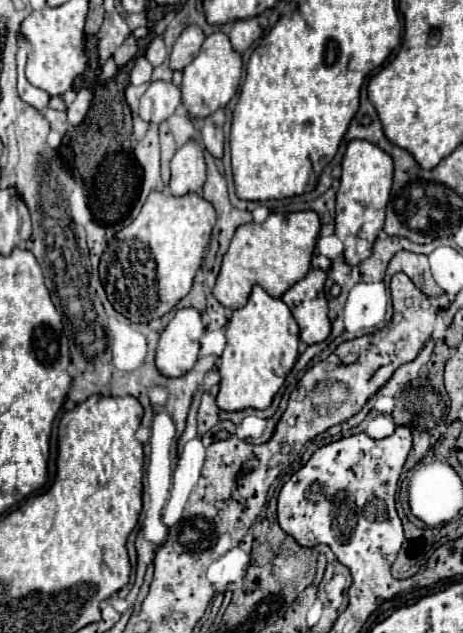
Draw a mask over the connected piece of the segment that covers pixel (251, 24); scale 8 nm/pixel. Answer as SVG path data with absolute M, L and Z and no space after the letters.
M251 18L251 20L233 22L231 32L229 32L229 38L231 38L233 50L241 54L241 52L245 52L255 40L259 40L261 34L263 34L263 28L261 28L259 20L257 20L257 18Z

